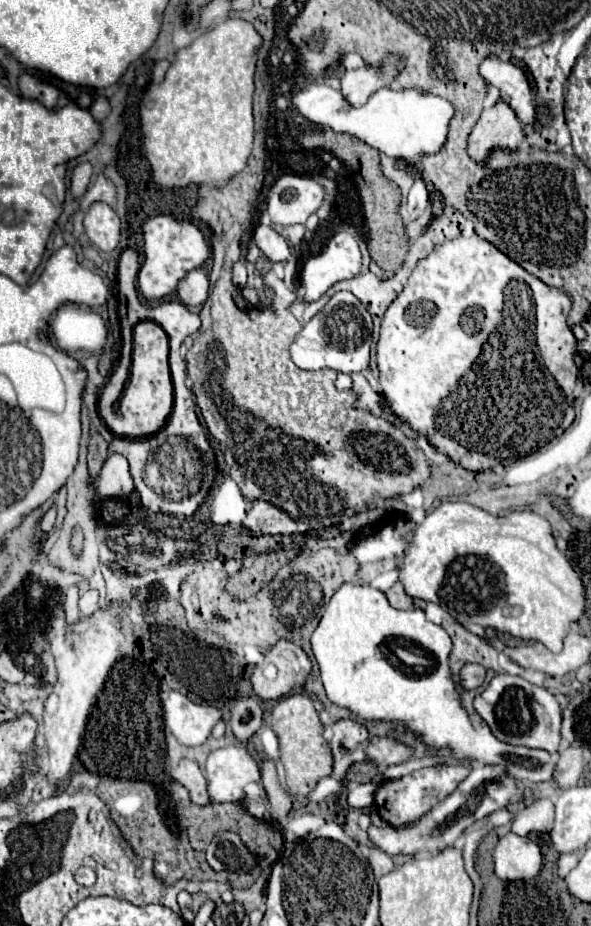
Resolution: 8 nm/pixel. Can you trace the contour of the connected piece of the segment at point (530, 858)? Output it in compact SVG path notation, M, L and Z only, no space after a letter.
M504 834L494 848L494 870L502 880L528 880L542 868L540 846L526 836Z

